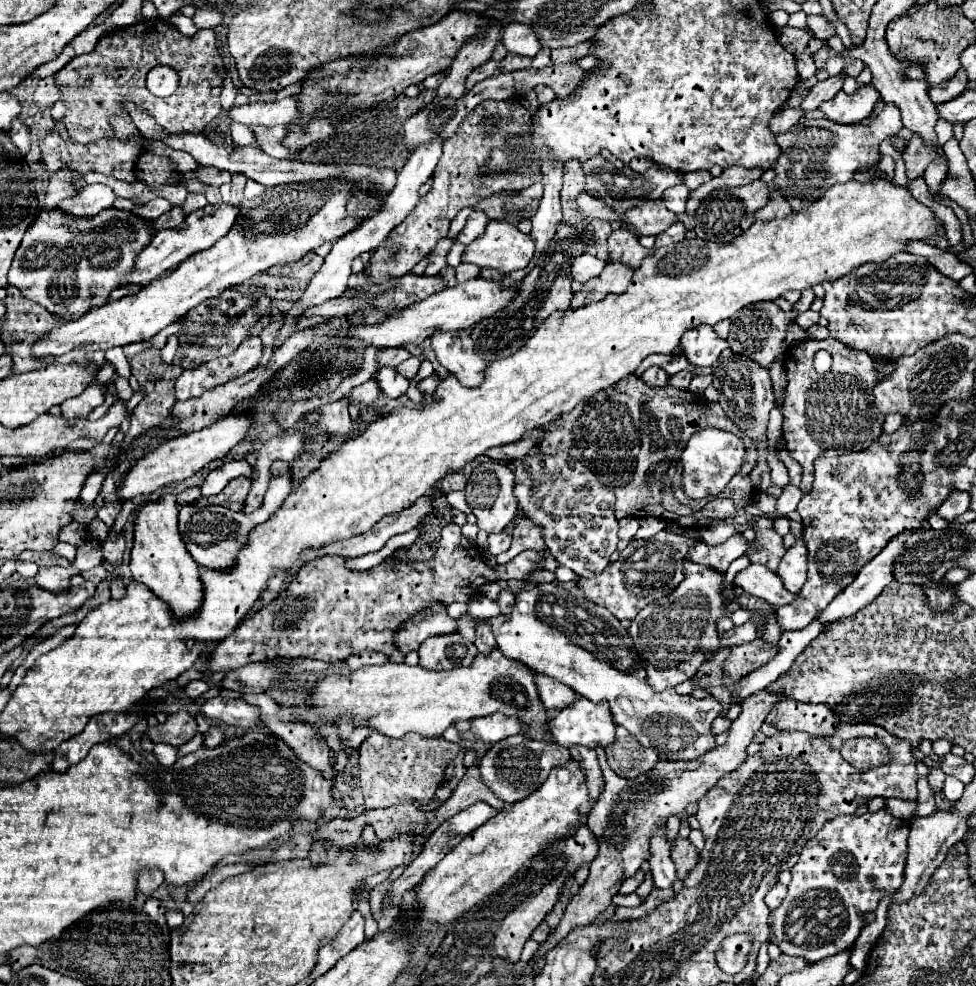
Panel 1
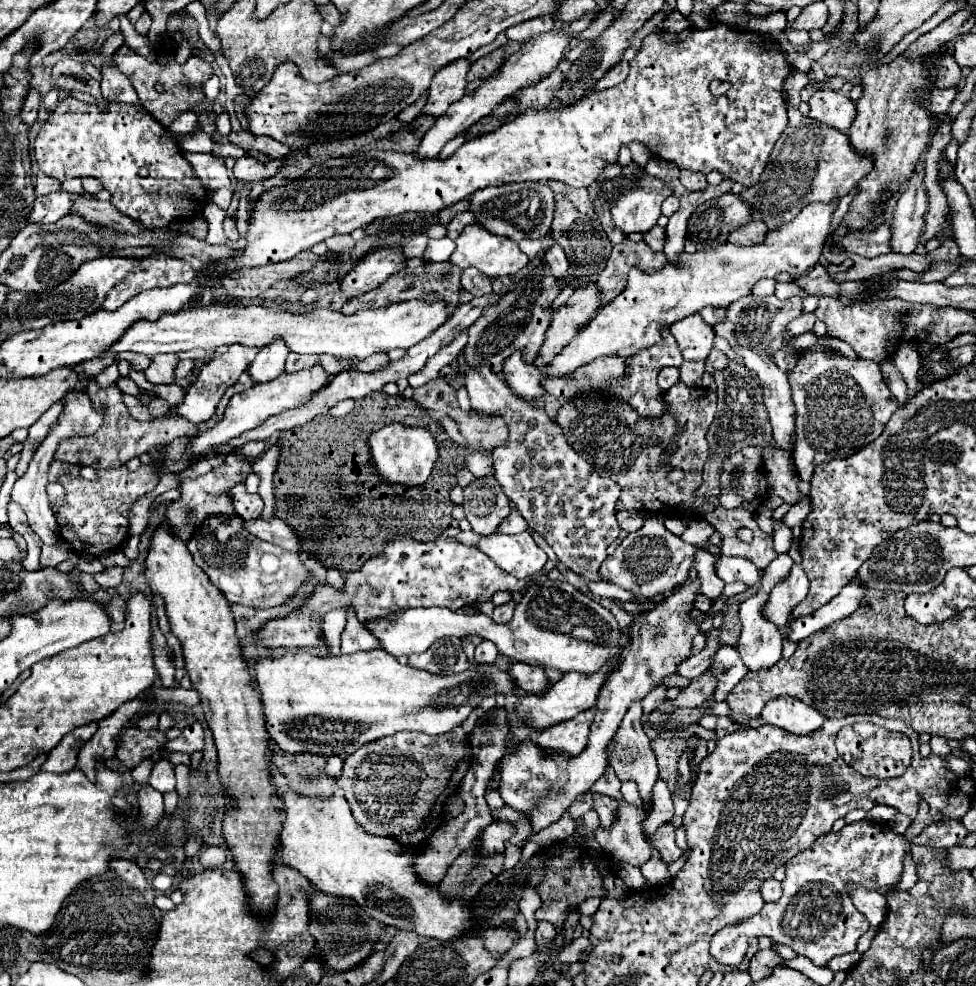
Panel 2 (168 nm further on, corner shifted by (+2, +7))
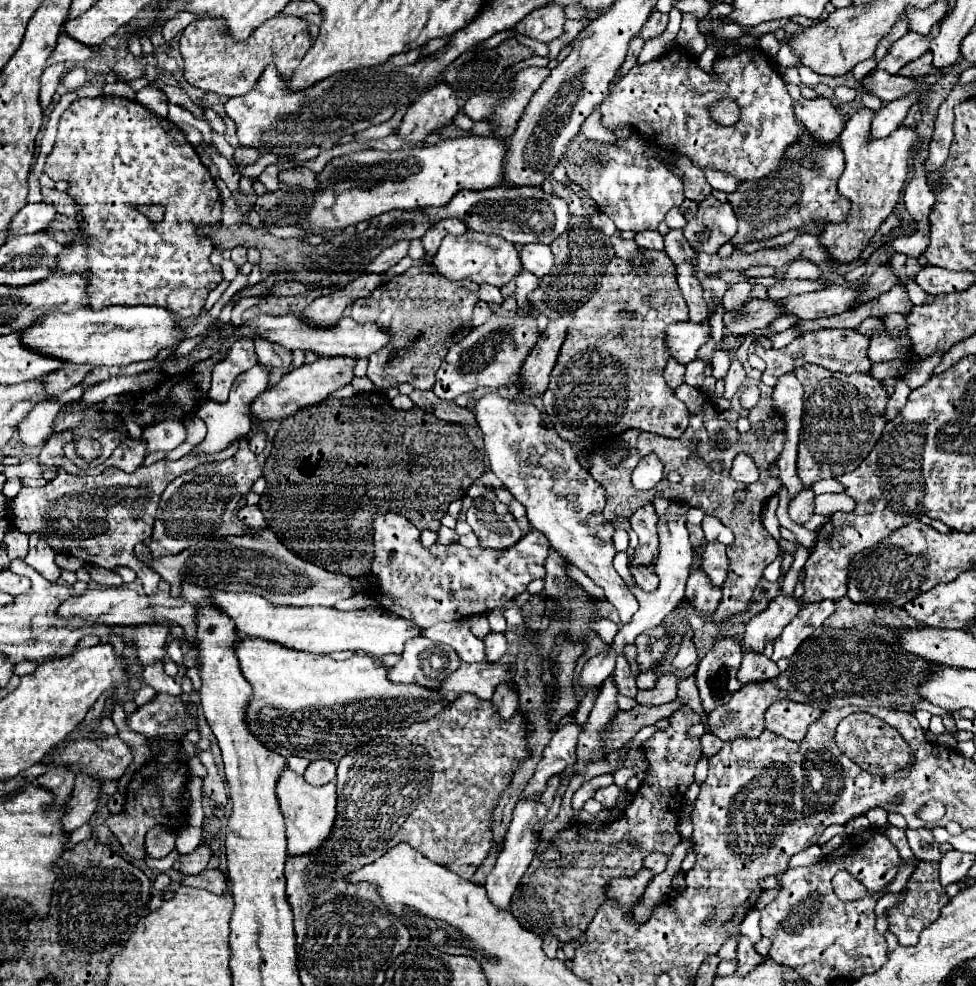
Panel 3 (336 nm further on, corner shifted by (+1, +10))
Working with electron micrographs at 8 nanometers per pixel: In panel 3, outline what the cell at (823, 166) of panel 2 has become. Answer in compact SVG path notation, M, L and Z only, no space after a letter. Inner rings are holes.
M803 130L793 146L787 148L785 156L785 164L779 170L773 170L761 180L741 182L739 188L727 196L739 220L737 236L731 240L733 244L765 240L817 218L823 218L827 222L845 220L849 214L849 200L837 192L837 180L843 172L843 152L839 146L821 144L813 138L813 134ZM807 156L813 160L811 168L801 164L801 160Z

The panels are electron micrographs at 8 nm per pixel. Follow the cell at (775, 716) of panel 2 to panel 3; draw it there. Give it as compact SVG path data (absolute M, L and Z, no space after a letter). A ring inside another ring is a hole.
M781 700L767 708L765 728L785 736L787 740L799 742L807 734L807 728L813 724L813 720L817 720L821 714L821 710L815 710L809 704Z

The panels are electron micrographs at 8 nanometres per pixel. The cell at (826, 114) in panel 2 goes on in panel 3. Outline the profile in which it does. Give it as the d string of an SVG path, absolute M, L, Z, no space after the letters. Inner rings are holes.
M825 96L817 98L801 98L795 102L795 114L805 124L805 128L819 140L819 142L833 142L839 138L845 126L845 118L839 108Z

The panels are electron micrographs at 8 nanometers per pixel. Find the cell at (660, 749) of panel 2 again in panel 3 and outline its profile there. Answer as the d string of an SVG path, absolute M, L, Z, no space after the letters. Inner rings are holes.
M689 706L673 712L669 728L657 730L645 742L645 758L649 762L647 782L637 792L633 804L611 824L603 824L593 830L587 824L571 824L557 832L551 842L539 842L539 854L535 854L529 870L523 874L513 898L511 914L519 924L539 936L553 934L561 942L577 940L579 934L593 920L597 908L607 900L607 886L615 878L629 878L643 868L643 858L649 852L673 854L673 848L681 842L677 832L677 804L693 782L695 764L701 758L701 738L691 734L693 724L701 722ZM547 846L557 848L561 858L553 862L541 860Z

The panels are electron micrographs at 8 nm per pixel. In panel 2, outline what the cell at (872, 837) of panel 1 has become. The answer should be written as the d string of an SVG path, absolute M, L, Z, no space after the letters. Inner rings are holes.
M858 821L846 825L838 833L820 837L810 851L802 851L786 863L782 897L776 903L764 903L762 911L752 919L728 925L712 937L712 957L724 965L738 965L744 959L748 939L760 935L788 945L796 955L808 957L818 967L826 967L832 957L854 953L858 939L868 931L870 923L850 903L846 885L850 885L850 881L864 885L866 889L896 885L902 877L906 847L908 841L902 835L892 833L888 823L874 821Z

